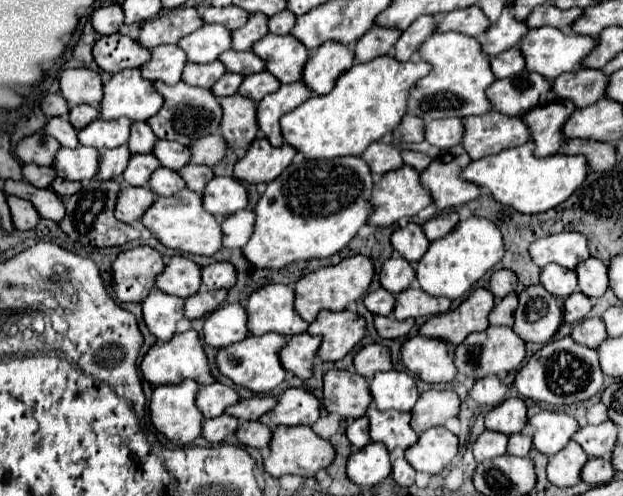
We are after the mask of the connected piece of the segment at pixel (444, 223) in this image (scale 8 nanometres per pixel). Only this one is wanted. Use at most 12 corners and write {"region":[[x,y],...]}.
{"region":[[441,211],[423,225],[429,241],[445,237],[459,213]]}

